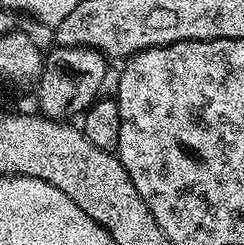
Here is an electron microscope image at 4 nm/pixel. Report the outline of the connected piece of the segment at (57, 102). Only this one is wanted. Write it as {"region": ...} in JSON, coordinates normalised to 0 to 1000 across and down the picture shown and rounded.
{"region":[[[230,188],[217,200],[213,216],[180,229],[176,294],[143,347],[148,392],[164,404],[160,453],[205,490],[279,498],[340,478],[361,437],[393,420],[422,367],[422,322],[451,273],[451,245],[389,196]]]}

